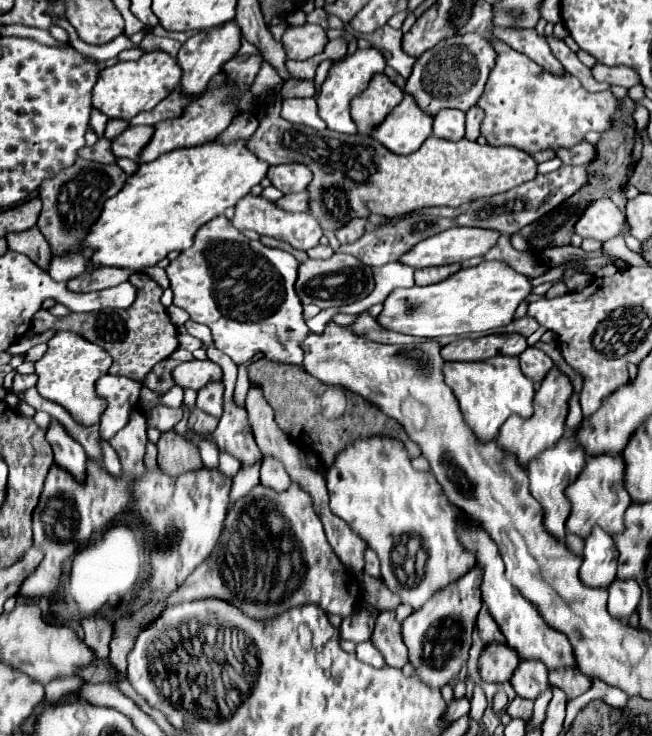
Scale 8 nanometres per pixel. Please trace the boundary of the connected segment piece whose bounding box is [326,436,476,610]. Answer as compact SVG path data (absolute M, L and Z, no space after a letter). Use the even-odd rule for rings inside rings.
M380 436L372 440L358 440L356 444L348 446L328 468L326 484L332 512L346 520L352 532L372 546L382 564L382 582L400 596L402 604L408 604L414 610L424 606L432 598L432 590L440 590L444 584L458 580L476 564L472 552L466 552L458 544L454 532L454 506L448 504L448 498L432 472L418 472L410 466L410 458L400 440Z

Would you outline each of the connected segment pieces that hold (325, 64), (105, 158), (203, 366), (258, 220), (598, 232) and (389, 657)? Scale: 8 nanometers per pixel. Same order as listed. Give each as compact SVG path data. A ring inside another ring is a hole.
M325 60L321 62L317 67L316 75L314 78L316 92L320 91L321 86L327 77L331 64L332 64L332 60Z
M98 138L94 146L84 146L78 150L78 156L84 160L100 162L100 164L114 164L114 154L110 150L110 140L108 138Z
M192 360L182 362L174 368L174 380L182 388L200 390L210 382L222 382L222 368L212 360Z
M244 196L238 204L236 204L236 214L232 218L232 224L238 230L254 230L260 236L272 236L272 238L280 238L284 242L288 242L290 246L294 246L296 250L310 250L318 244L318 240L322 238L320 226L316 224L316 220L312 220L312 216L308 216L306 212L294 214L294 212L284 212L280 208L276 208L274 202L268 202L260 196Z
M600 198L588 204L574 230L582 238L610 240L622 232L622 226L624 214L618 210L618 206L610 198Z
M382 612L378 616L370 642L384 654L386 664L402 668L408 662L408 650L404 648L400 622L394 618L394 612Z

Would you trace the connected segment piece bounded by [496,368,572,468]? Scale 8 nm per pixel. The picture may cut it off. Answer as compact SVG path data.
M552 368L548 376L542 380L542 386L534 394L534 414L530 418L520 418L520 416L510 416L504 426L500 428L500 434L496 438L498 446L504 452L510 452L518 458L518 464L522 468L528 468L530 460L540 456L544 450L554 448L560 436L564 434L564 420L568 414L568 398L572 394L572 384L566 374L560 370Z

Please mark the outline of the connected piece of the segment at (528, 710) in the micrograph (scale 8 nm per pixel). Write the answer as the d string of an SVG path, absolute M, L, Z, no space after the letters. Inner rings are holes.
M516 696L510 704L508 704L508 708L506 708L506 712L512 716L512 718L524 718L524 720L528 720L530 716L532 716L532 706L534 706L534 702L532 700L526 700L526 698L520 698L520 696Z

